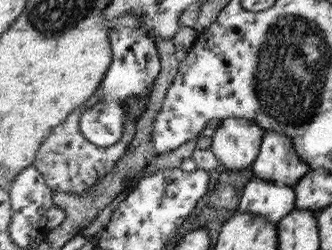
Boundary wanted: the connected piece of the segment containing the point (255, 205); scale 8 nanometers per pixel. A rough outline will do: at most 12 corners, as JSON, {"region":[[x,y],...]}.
{"region":[[253,177],[235,211],[277,225],[296,207],[293,186]]}

